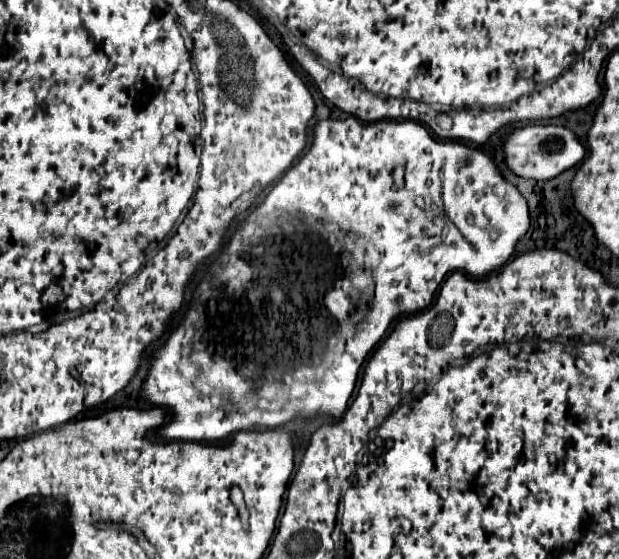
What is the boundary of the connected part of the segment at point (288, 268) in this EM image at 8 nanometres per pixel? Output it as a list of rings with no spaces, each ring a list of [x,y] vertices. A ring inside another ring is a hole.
[[[355,118],[317,122],[311,148],[283,174],[261,206],[249,214],[221,248],[219,258],[211,262],[207,276],[193,290],[183,326],[151,354],[141,398],[173,416],[159,428],[157,436],[167,440],[221,442],[241,430],[277,428],[295,418],[317,415],[341,418],[355,390],[361,366],[391,324],[405,314],[425,310],[449,272],[485,276],[503,266],[519,238],[529,230],[529,222],[527,200],[501,176],[499,168],[480,149],[460,141],[435,140],[427,128],[417,122],[361,124]],[[441,166],[445,206],[441,206]],[[325,218],[361,238],[367,248],[367,266],[375,278],[371,310],[357,326],[355,338],[348,340],[339,341],[337,334],[341,326],[349,324],[353,300],[359,292],[349,280],[351,268],[343,258],[343,236],[337,236],[337,226],[323,226],[321,220]],[[197,372],[201,378],[209,378],[209,386]],[[225,400],[230,402],[226,410]]]

